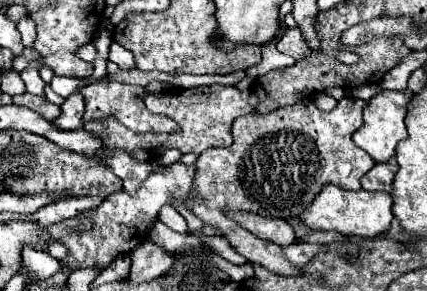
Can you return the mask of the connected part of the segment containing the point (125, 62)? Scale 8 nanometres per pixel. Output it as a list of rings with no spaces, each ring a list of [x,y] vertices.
[[[111,43],[109,47],[109,61],[117,63],[119,69],[135,69],[135,59],[133,59],[133,53],[127,51],[125,47],[121,47],[119,43]]]

